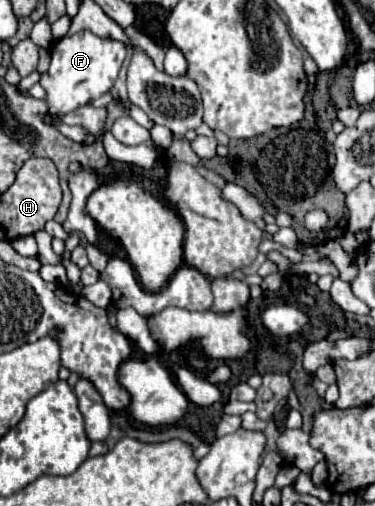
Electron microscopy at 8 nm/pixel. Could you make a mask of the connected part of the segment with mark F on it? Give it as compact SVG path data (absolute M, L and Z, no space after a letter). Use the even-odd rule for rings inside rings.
M79 31L71 37L59 39L51 45L51 67L41 75L41 87L46 92L46 103L49 107L49 115L67 115L93 99L107 93L125 61L125 47L119 41L113 39L101 39L91 31Z

